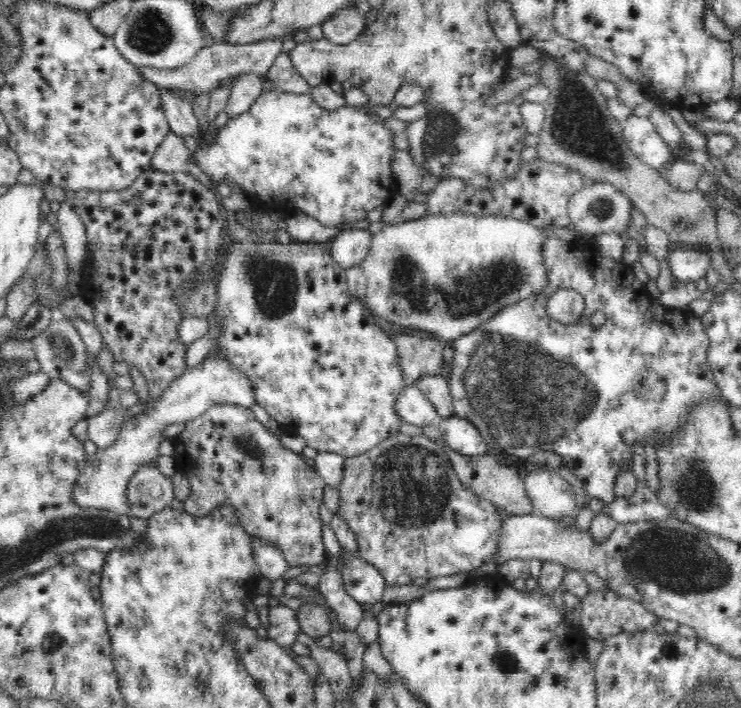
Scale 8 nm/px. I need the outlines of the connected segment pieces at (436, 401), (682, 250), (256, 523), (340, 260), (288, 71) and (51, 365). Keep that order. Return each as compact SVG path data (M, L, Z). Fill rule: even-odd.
M428 374L416 380L414 384L422 391L422 394L432 403L440 419L448 418L455 414L452 406L452 397L449 382L441 374Z
M671 241L666 259L676 280L686 284L706 278L708 268L712 266L708 253L690 250L688 246L679 246L673 241Z
M215 404L200 416L185 422L185 429L174 442L176 466L190 483L188 497L179 505L186 513L201 520L220 505L234 508L241 526L252 537L260 538L282 551L290 567L324 564L330 560L323 542L324 524L318 508L323 503L326 482L306 463L304 456L285 448L277 433L268 431L251 409L238 404Z
M350 229L333 238L327 250L342 268L352 268L362 264L370 248L372 234L368 230Z
M290 52L288 54L281 53L276 57L276 61L272 64L271 70L268 70L266 79L272 83L274 89L280 92L308 94L312 90L312 87L294 69Z
M63 319L60 323L51 324L47 330L34 336L31 342L42 372L50 376L51 380L62 380L89 394L90 366L86 364L86 347L72 321Z

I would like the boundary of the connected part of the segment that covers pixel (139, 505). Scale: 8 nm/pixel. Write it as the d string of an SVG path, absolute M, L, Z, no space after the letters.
M156 462L140 466L128 482L126 499L131 517L150 519L166 506L177 504L172 479L158 471Z

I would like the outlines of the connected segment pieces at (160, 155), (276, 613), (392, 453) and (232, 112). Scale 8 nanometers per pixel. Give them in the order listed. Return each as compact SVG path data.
M170 132L170 134L166 134L162 144L155 150L151 168L164 173L183 171L189 156L190 153L184 144L182 135Z
M280 604L276 608L269 608L269 623L266 626L268 637L285 648L297 642L301 628L296 619L296 611Z
M397 432L388 436L386 440L379 442L374 448L358 456L346 456L344 464L344 478L336 486L340 496L340 510L337 515L340 516L349 525L358 540L358 558L370 565L376 567L381 573L387 586L402 586L412 584L417 578L435 579L439 576L454 576L454 574L467 574L471 577L476 568L480 568L484 562L497 564L499 543L501 540L501 527L503 524L502 516L496 511L496 507L483 498L478 498L469 488L462 486L461 480L454 474L452 463L445 457L446 454L441 448L427 436L415 435L409 436L406 433Z
M254 73L241 75L234 80L230 88L231 96L224 110L230 119L250 111L264 90L262 82Z

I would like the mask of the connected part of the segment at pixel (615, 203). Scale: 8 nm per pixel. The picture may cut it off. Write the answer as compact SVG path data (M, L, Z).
M587 181L580 191L572 194L572 198L568 200L567 211L572 228L577 228L586 236L595 237L604 233L621 234L630 222L632 206L633 202L628 195L618 191L612 184Z

